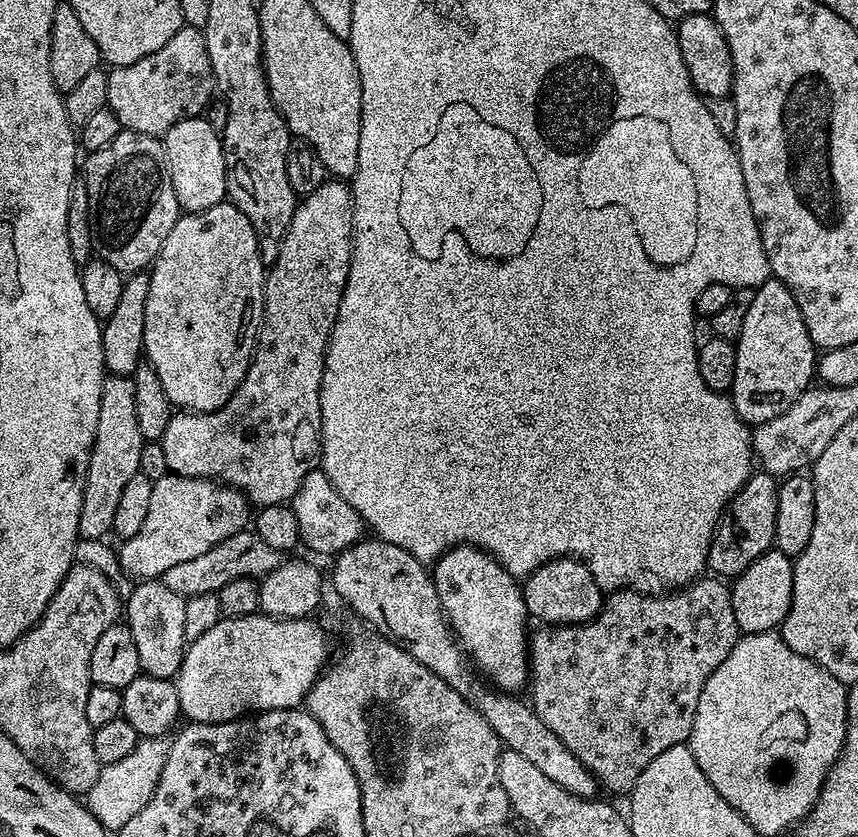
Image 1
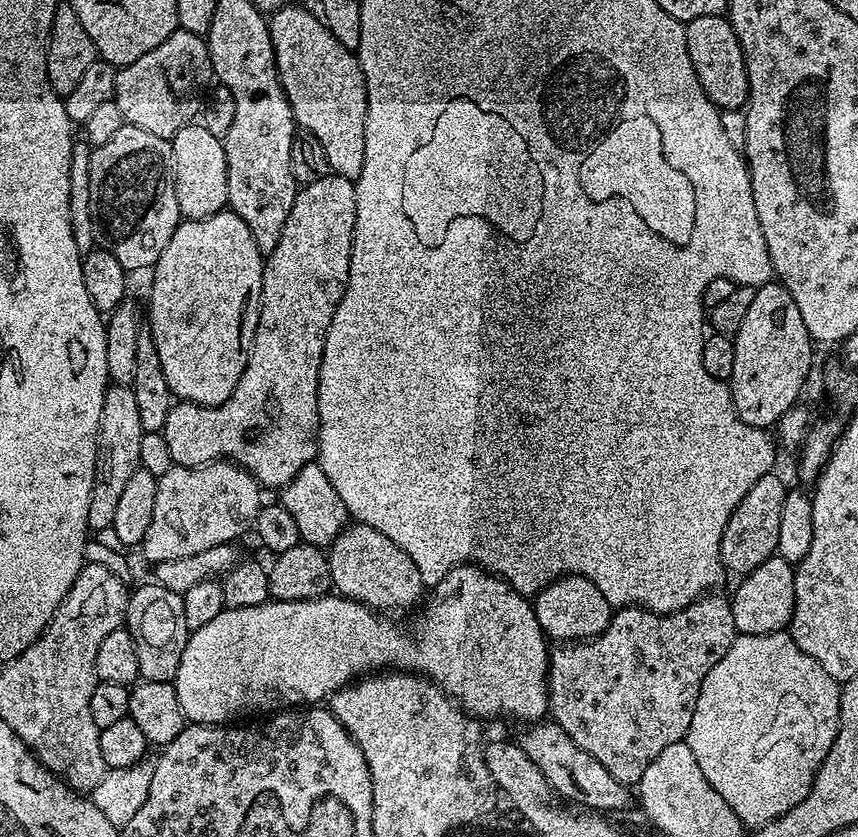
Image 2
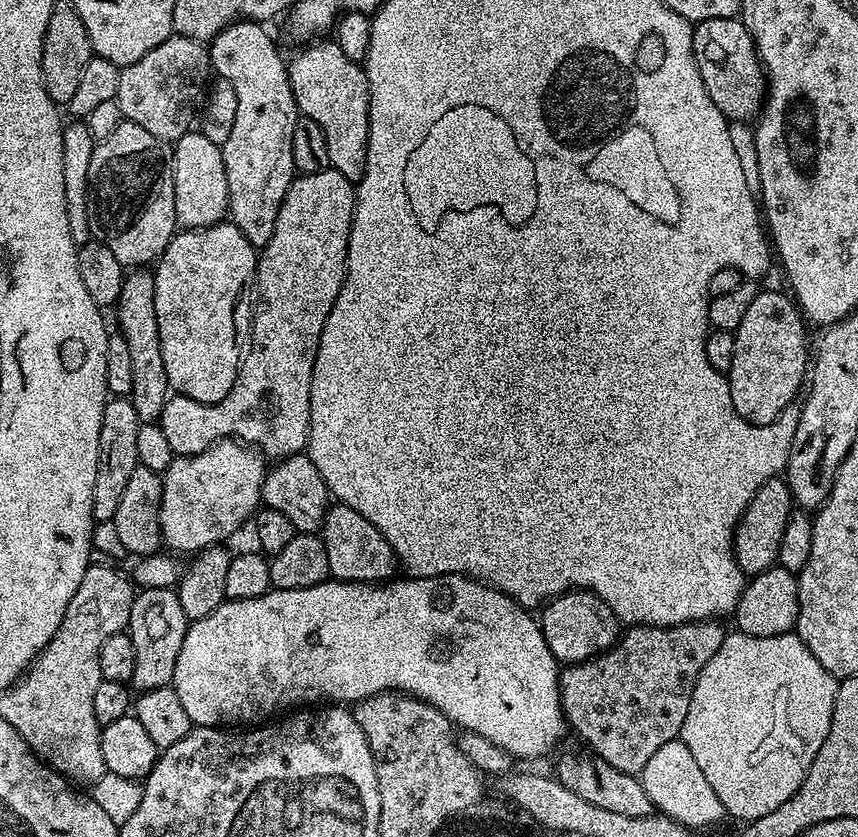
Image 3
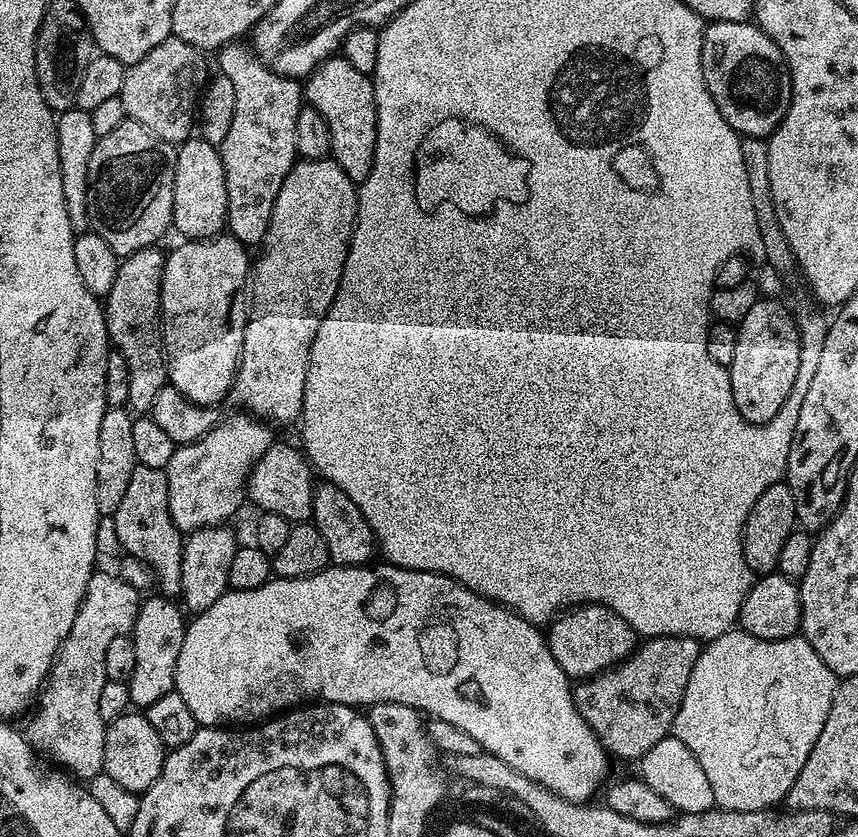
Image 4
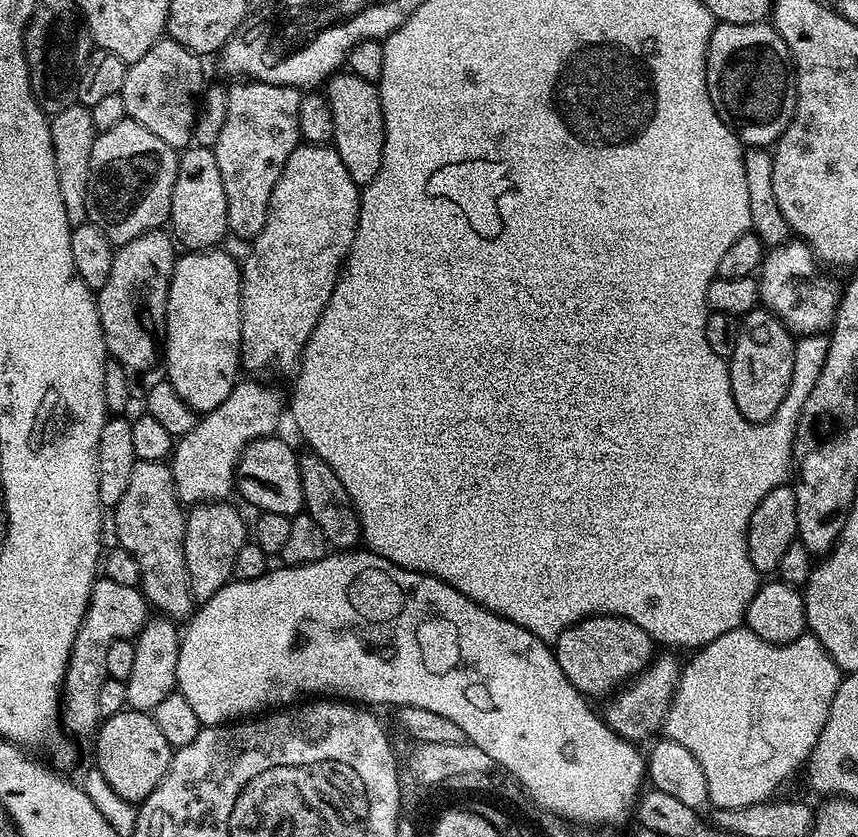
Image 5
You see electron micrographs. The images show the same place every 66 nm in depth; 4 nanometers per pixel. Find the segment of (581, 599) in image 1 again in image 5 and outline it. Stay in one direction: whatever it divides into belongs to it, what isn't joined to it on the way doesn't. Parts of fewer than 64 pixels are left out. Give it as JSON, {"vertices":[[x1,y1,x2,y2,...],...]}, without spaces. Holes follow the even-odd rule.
{"vertices":[[587,616,572,624,554,641,554,651,562,674,585,697,607,697,645,668,654,655,654,641,642,626,634,626,621,616]]}

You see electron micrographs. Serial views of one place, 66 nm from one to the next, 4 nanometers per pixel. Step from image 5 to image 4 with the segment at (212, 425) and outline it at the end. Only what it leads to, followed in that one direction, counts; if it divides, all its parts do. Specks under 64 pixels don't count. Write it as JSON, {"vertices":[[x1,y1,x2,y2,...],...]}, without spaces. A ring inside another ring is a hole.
{"vertices":[[251,414,240,415,244,416,228,416,225,420,223,417,223,419,216,423,216,425,214,425,214,427,202,438,198,438,189,444,177,446,174,450,174,458,170,458,170,462,166,469,168,473,168,509,170,510,170,518,174,518,174,526,181,532,181,534,191,534,197,532,200,528,214,528,223,525,225,522,228,522,228,519,230,519,236,511,239,510,240,503,245,503,248,475,252,472,253,466,262,458,262,454,266,454,268,447,274,443,274,436,272,436,273,429,269,427,265,421]]}

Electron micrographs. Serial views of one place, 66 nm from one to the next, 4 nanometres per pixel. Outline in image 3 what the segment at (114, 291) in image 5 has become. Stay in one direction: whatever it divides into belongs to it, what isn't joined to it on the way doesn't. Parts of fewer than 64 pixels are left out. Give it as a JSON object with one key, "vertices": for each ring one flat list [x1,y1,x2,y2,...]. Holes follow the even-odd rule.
{"vertices":[[132,270,124,277,122,294,116,299,114,313,120,323,119,335,126,338,130,345,130,359,132,373,134,374,134,390,130,397,134,406,134,414,138,414,141,424,157,423,162,414,162,406,166,406,170,395,168,379,166,378,166,362,162,362,162,350,160,349,160,335,158,334,158,314,154,314,154,275,148,270]]}

